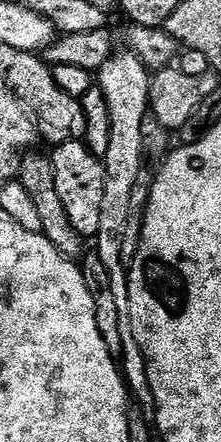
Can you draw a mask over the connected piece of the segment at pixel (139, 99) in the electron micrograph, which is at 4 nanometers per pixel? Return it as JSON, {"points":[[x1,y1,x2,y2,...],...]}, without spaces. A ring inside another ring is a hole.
{"points":[[130,50,117,51,106,61,98,73,98,87,110,110,110,146,104,155,104,177,106,190,102,198,102,226,94,238,94,250,110,274,110,290,114,290,114,303,118,306,118,326,122,333,122,375,135,403,144,410,151,409,152,391,148,381,148,371,142,350,134,338,134,326,130,322,130,302,128,301,128,268,122,262,122,230,126,230,130,200,137,191,136,179,140,176,140,160,144,156,143,140,146,133,144,116,149,115,148,92,132,92,132,60,135,54]]}

